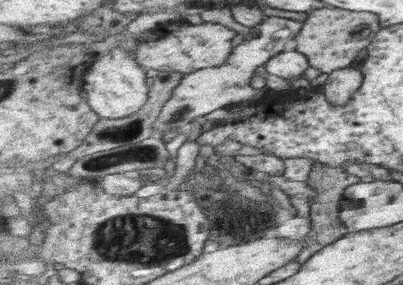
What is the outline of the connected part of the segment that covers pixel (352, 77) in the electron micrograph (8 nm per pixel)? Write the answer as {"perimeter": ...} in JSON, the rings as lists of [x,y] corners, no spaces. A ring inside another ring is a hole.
{"perimeter":[[[347,66],[328,74],[328,78],[321,89],[327,94],[331,105],[345,107],[349,100],[357,93],[363,80],[364,75],[360,66]]]}

